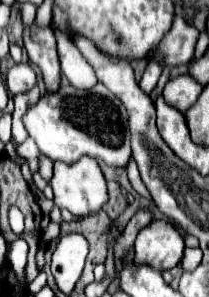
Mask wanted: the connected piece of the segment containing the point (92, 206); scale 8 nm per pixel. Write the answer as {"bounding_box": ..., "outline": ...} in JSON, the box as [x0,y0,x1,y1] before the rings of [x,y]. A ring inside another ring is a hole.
{"bounding_box":[49,158,109,218],"outline":[[[81,158],[75,164],[65,164],[65,162],[55,162],[55,174],[49,182],[55,192],[55,206],[59,210],[69,210],[77,218],[87,218],[91,214],[97,214],[103,204],[107,204],[109,194],[107,194],[107,182],[103,178],[103,172],[97,164],[95,158]]]}

